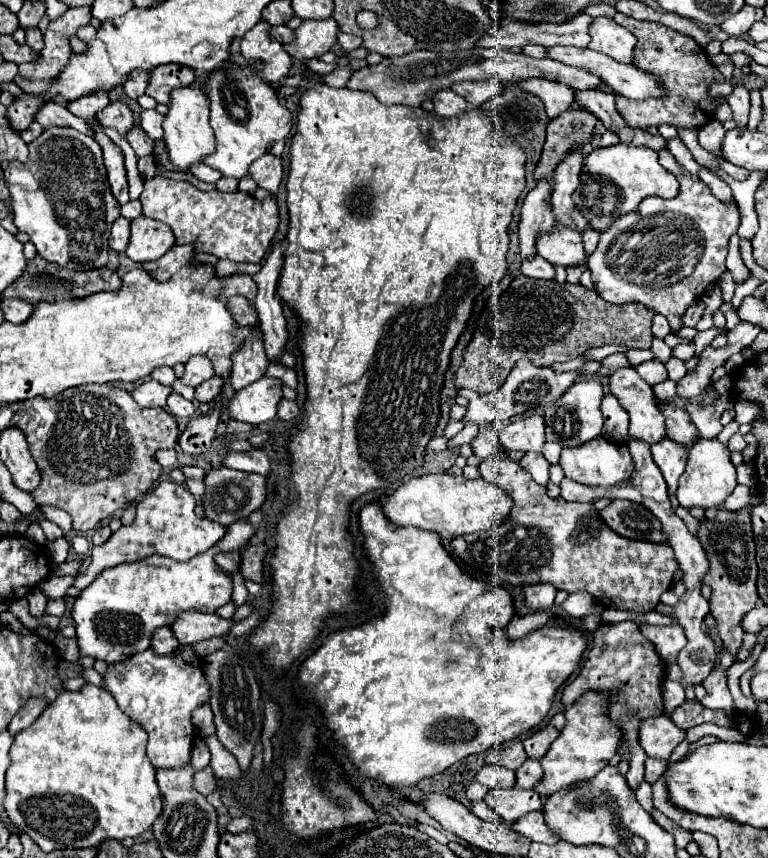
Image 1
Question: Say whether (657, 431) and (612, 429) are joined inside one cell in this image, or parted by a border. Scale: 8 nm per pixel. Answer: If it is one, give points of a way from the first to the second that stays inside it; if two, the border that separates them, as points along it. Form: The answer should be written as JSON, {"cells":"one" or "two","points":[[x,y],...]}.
{"cells":"two","points":[[608,392],[616,396],[620,406],[630,415],[630,429],[628,432],[630,432],[632,439]]}

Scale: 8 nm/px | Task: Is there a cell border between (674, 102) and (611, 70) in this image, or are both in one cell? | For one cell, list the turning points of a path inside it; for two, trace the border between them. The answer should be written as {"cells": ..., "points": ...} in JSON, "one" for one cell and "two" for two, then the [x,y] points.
{"cells":"two","points":[[616,94],[625,96],[625,99],[637,101],[661,99],[667,95],[666,86],[657,77],[652,76],[652,73],[636,68],[632,63]]}

